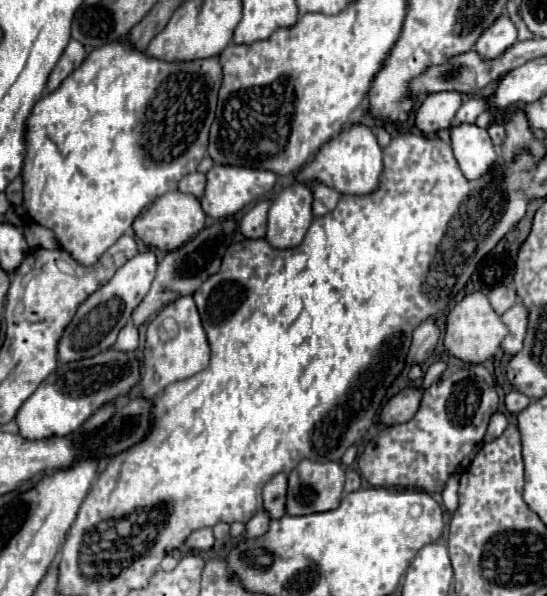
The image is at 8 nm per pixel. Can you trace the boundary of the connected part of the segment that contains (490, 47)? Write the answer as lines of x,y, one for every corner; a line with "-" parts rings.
500,16
476,42
474,50
482,60
500,58
516,42
516,26
508,16

